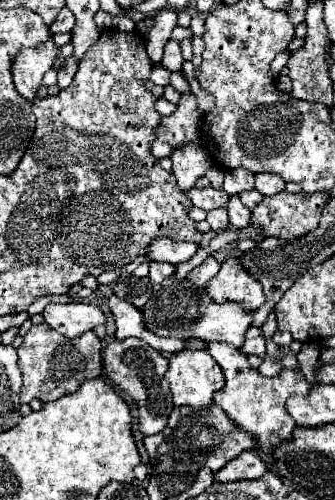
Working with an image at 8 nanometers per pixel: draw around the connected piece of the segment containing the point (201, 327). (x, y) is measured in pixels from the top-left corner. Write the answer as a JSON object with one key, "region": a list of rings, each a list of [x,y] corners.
{"region":[[[173,277],[161,281],[159,285],[153,285],[153,295],[149,297],[149,303],[141,309],[145,327],[153,331],[159,337],[177,337],[177,339],[191,339],[199,337],[203,341],[217,341],[217,343],[229,343],[233,347],[241,347],[245,341],[245,331],[251,327],[253,313],[247,313],[237,303],[215,303],[207,297],[203,287],[193,287],[187,279],[177,281]]]}

